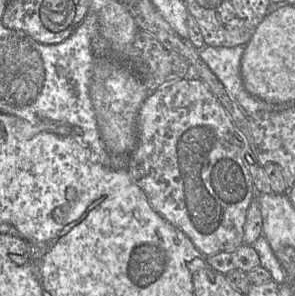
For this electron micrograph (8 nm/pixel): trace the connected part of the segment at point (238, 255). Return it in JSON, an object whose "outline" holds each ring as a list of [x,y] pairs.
{"outline":[[[243,244],[233,251],[222,251],[207,256],[208,263],[216,271],[227,274],[233,270],[250,270],[261,266],[260,258],[252,245]]]}

